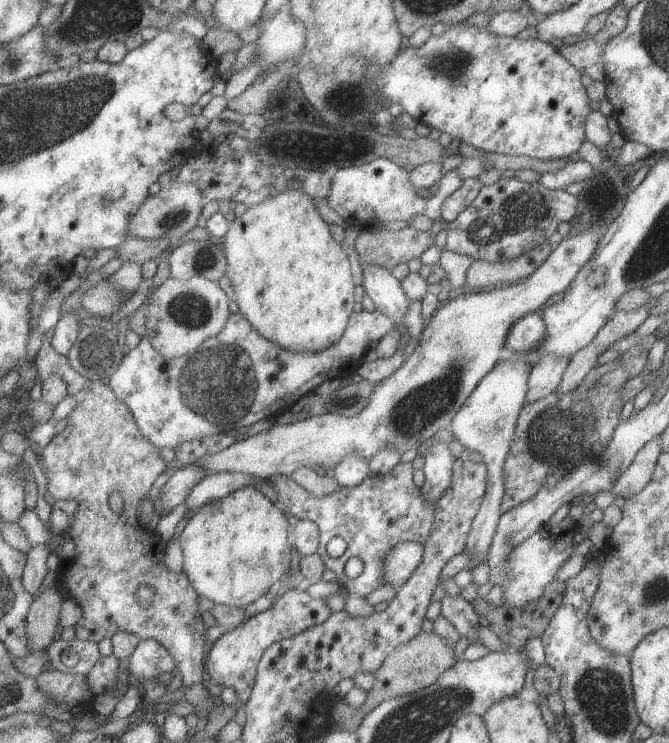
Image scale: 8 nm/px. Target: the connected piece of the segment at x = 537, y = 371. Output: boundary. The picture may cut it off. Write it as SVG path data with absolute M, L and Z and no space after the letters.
M546 354L529 372L523 405L554 392L560 383L568 358Z

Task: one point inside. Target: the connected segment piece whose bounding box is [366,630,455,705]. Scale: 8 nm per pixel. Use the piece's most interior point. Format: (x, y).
(416, 664)

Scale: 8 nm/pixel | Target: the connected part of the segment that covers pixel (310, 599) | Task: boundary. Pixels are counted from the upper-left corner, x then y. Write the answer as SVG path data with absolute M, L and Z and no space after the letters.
M290 588L269 609L254 615L243 626L226 630L212 644L204 662L206 676L214 683L232 687L239 694L239 700L246 704L251 700L260 662L268 648L327 622L332 613L322 597L311 596L307 590L299 592Z

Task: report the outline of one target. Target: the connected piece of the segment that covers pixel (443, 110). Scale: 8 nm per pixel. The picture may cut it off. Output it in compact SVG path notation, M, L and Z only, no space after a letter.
M464 22L455 23L447 26L441 36L430 36L421 46L413 48L408 46L404 52L396 54L392 61L384 67L370 65L368 77L372 80L372 87L381 91L385 98L386 105L397 103L402 110L412 116L417 123L422 123L431 128L436 128L440 132L446 132L452 138L457 138L460 142L471 144L477 150L483 150L485 156L495 156L498 154L523 155L529 158L540 158L549 160L553 158L574 158L577 149L581 146L582 141L586 140L584 133L584 122L589 114L589 102L585 88L579 81L580 72L566 59L561 56L558 50L554 50L549 43L541 42L539 39L527 39L523 41L516 37L500 37L494 35L487 27L475 28L467 26Z

